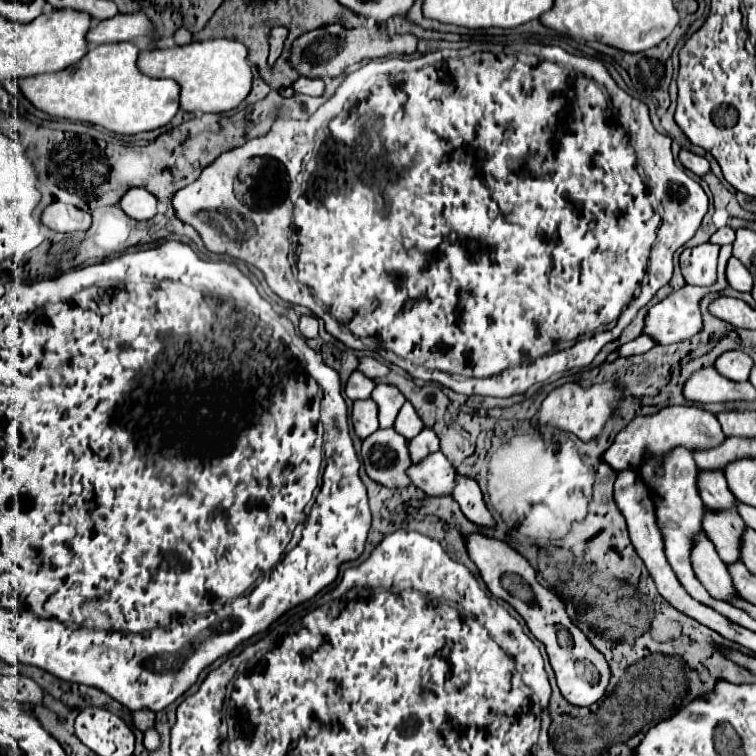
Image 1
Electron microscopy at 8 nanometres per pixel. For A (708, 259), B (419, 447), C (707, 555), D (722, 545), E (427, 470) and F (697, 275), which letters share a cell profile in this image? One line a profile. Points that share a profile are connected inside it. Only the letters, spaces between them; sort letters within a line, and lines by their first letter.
A F
B
C
D
E

